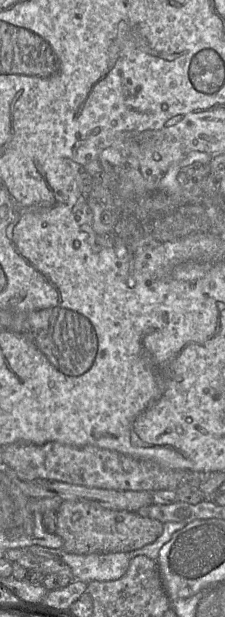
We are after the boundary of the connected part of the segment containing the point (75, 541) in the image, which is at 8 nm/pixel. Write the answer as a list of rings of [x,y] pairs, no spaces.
[[[64,500],[57,510],[56,534],[63,540],[62,549],[73,554],[131,552],[154,542],[163,532],[163,523],[137,512],[113,510],[92,501]]]

